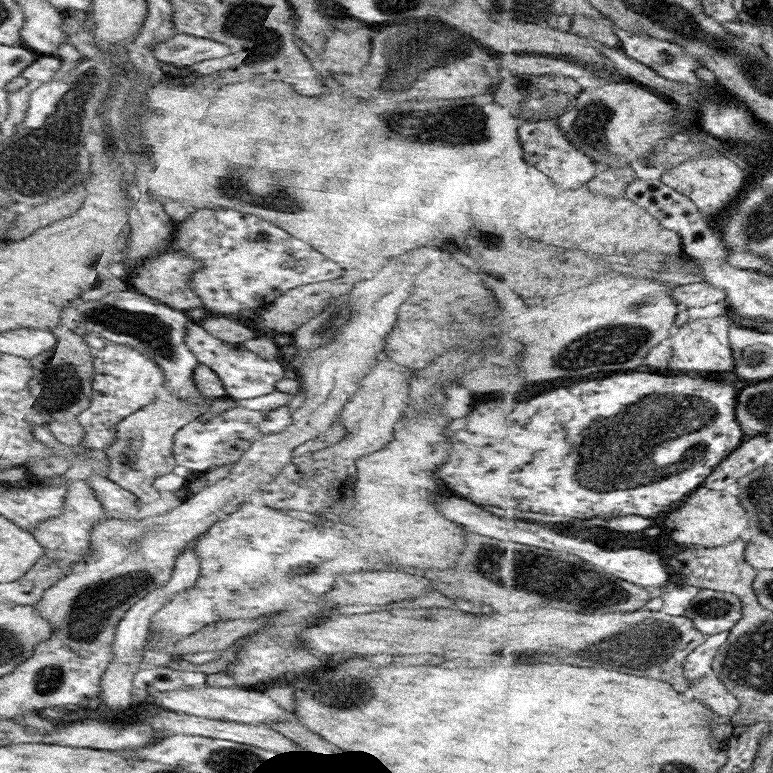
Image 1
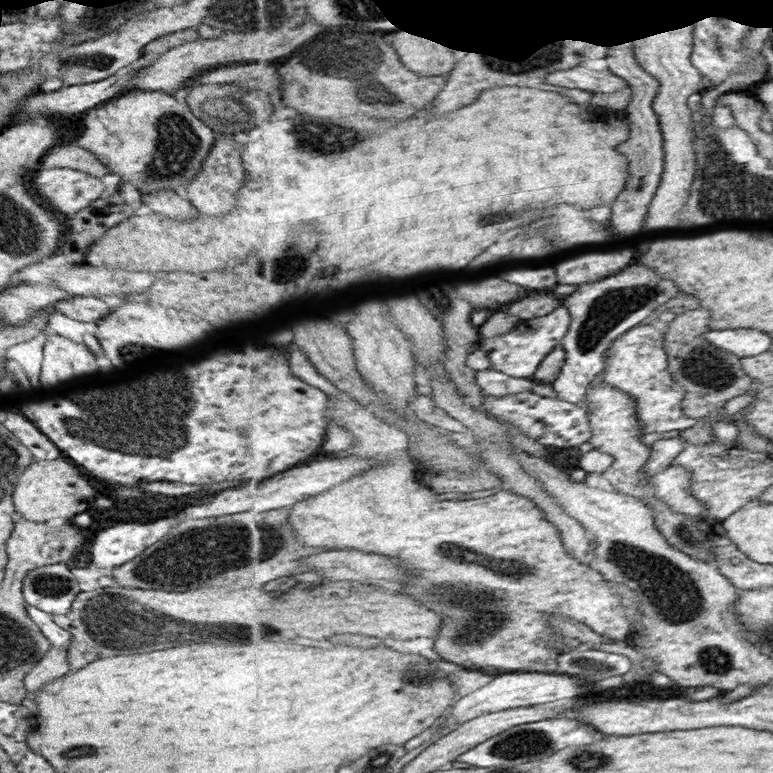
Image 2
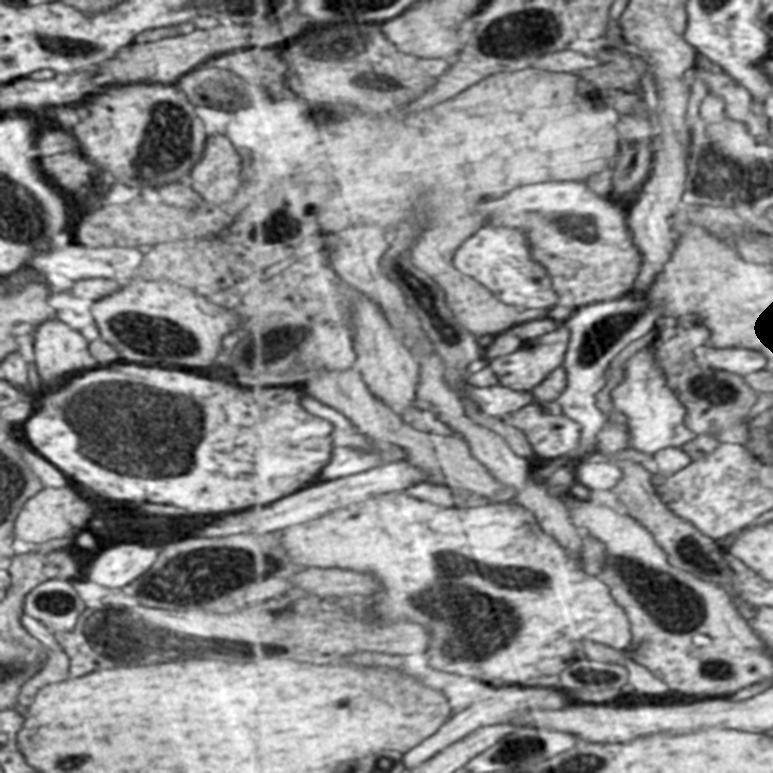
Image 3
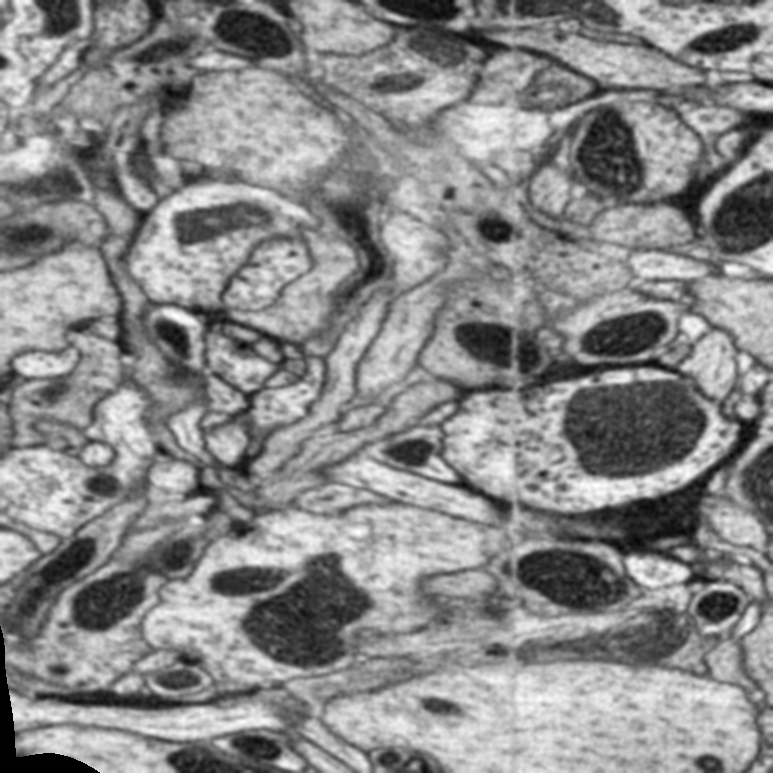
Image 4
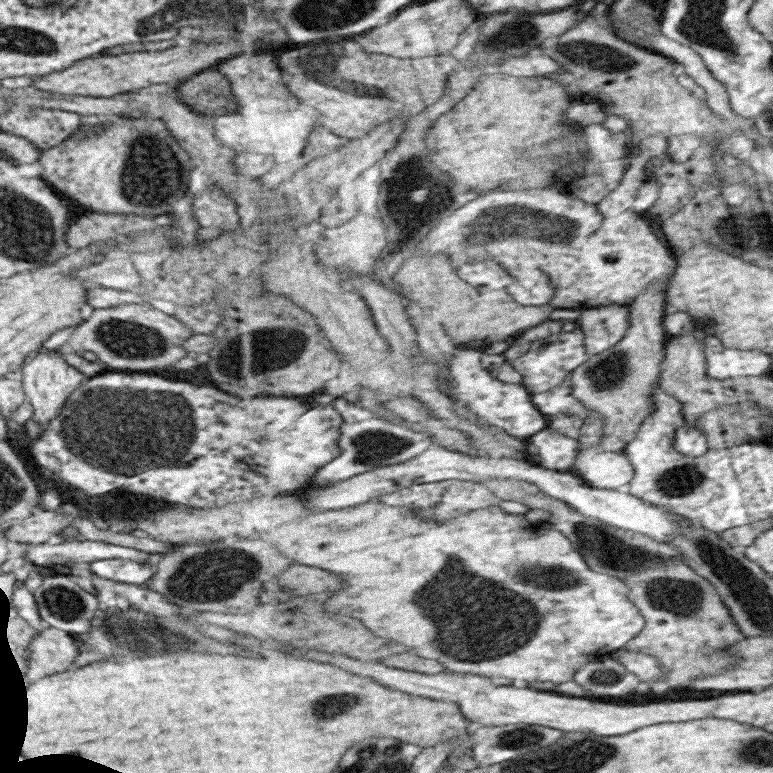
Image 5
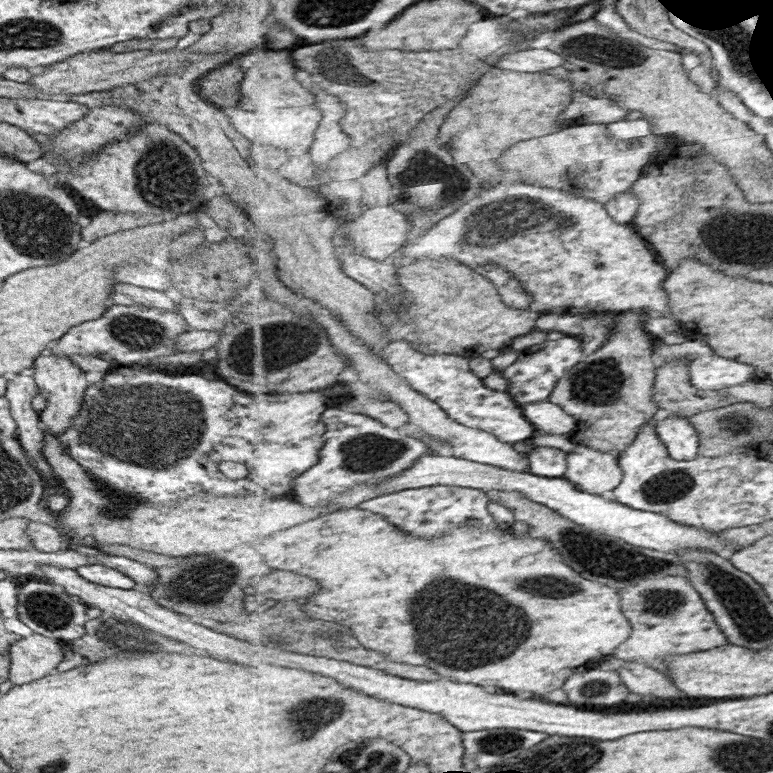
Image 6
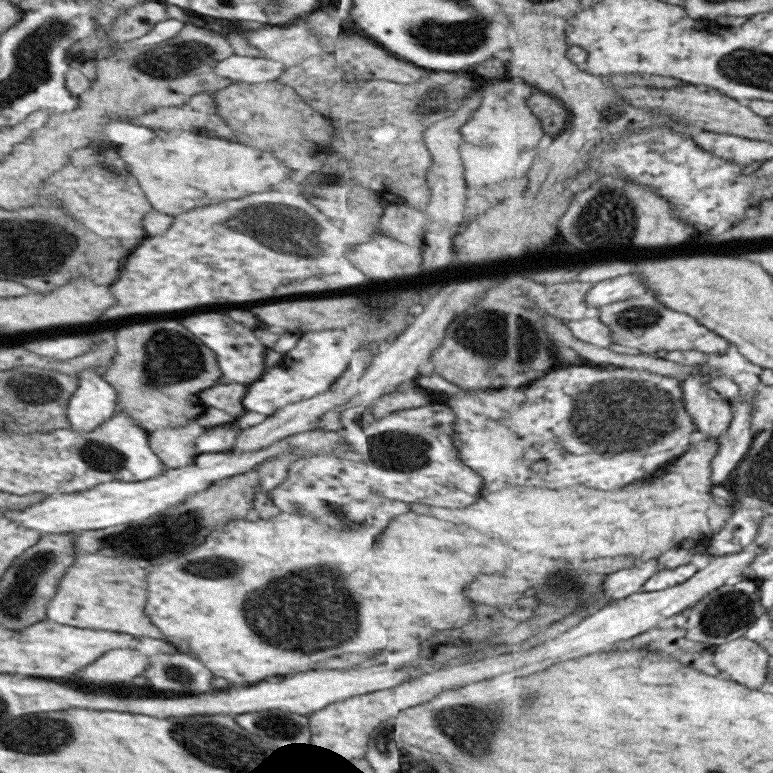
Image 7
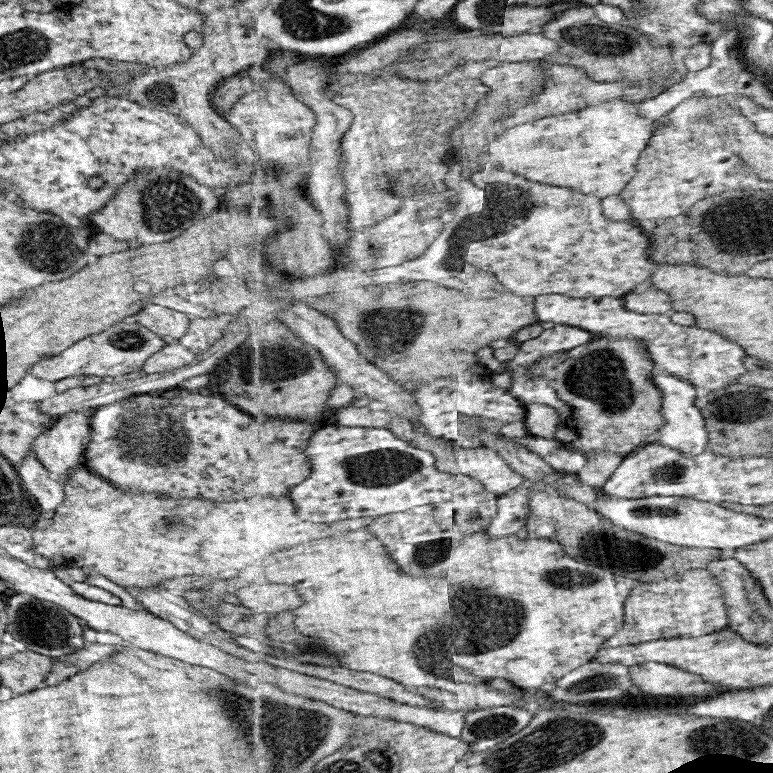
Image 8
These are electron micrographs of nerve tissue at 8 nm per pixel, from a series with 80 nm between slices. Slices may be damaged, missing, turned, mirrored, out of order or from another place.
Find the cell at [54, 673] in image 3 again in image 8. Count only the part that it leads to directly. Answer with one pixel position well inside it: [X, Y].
[25, 672]

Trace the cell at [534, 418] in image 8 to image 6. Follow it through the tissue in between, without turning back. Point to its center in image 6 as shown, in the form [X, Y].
[549, 417]

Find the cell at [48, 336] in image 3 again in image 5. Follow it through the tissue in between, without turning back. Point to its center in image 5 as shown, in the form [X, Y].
[47, 380]

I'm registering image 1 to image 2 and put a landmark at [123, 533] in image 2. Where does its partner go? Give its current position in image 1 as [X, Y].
[639, 561]

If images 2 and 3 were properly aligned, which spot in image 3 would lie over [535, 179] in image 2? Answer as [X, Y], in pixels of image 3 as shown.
[530, 159]

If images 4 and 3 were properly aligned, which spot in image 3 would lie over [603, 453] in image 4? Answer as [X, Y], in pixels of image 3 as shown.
[169, 453]

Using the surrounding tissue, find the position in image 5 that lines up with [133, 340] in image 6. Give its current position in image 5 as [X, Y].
[121, 346]

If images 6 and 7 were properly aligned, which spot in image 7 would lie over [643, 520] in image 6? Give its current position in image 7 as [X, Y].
[127, 492]

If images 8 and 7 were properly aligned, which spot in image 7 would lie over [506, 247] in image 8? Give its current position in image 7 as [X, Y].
[268, 264]

